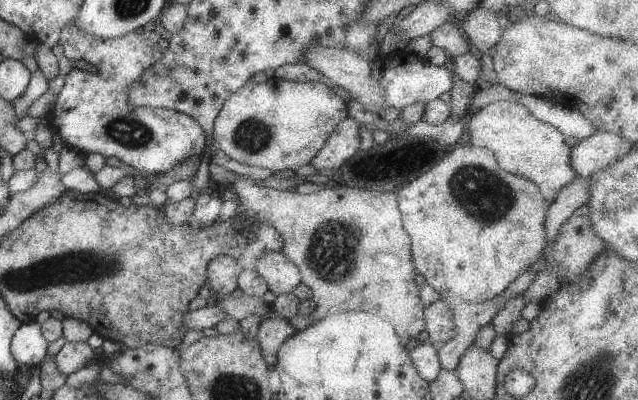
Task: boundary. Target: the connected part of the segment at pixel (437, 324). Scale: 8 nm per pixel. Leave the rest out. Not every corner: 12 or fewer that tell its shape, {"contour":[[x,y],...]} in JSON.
{"contour":[[445,301],[423,308],[428,342],[453,338],[451,310]]}

